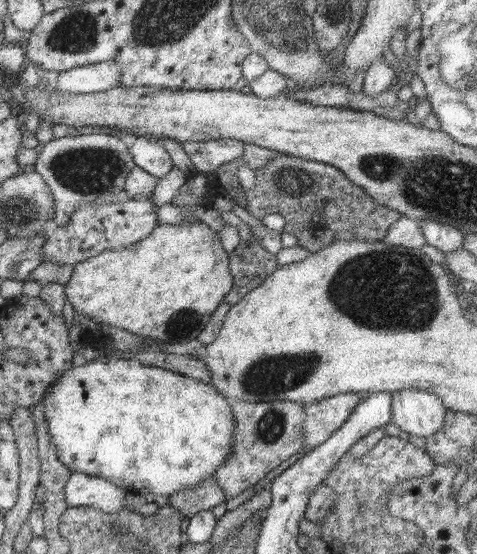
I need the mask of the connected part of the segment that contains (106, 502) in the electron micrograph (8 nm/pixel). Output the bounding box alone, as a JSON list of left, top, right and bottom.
[64,472,154,513]

